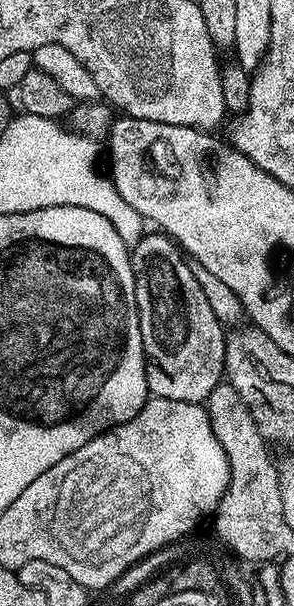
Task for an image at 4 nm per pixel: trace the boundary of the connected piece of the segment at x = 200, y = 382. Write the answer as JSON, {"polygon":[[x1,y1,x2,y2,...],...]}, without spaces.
{"polygon":[[144,234,143,240,130,248,143,354,147,357,147,389,156,399,203,403,215,386,224,382,228,332,224,324,213,317,213,308,205,301,205,293,201,293,201,285,197,285,197,277,193,277,184,252,175,240,169,235,154,234]]}

